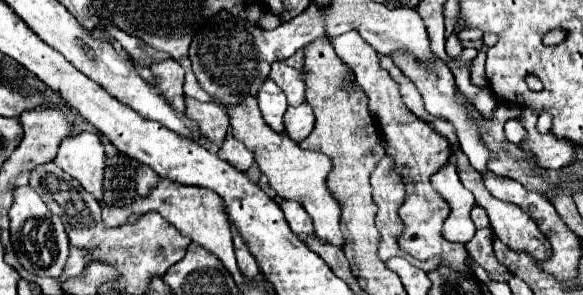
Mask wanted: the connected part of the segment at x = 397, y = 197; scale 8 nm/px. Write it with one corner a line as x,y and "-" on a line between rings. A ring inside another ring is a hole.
384,157
384,159
378,163
378,167
374,169
374,173
372,173
370,181
372,181
372,189
374,189
374,201
376,201
376,205
378,205
376,225
378,225
380,235
382,235
382,241
380,241
380,247
378,247
378,257
380,257
382,261
388,261
390,257
403,257
408,259
408,261
412,261
413,265
416,265
418,268
422,268
425,272
434,270
440,264
439,257
434,257
428,261
420,262
410,257
406,251
402,251
402,249
400,249
400,245
398,245
398,237
400,237
400,235
402,235
402,231
404,231
404,223
402,223
402,219
398,217
400,203
404,201
404,183
400,183
400,177
394,173
394,169
392,169
392,159

